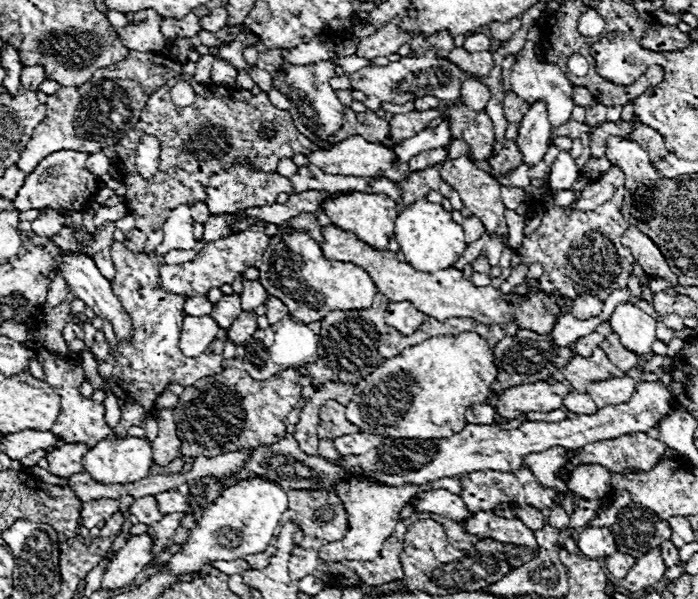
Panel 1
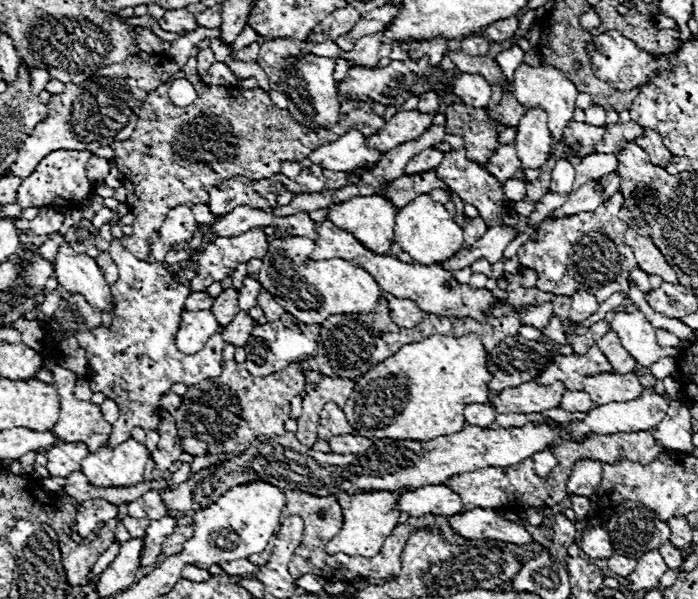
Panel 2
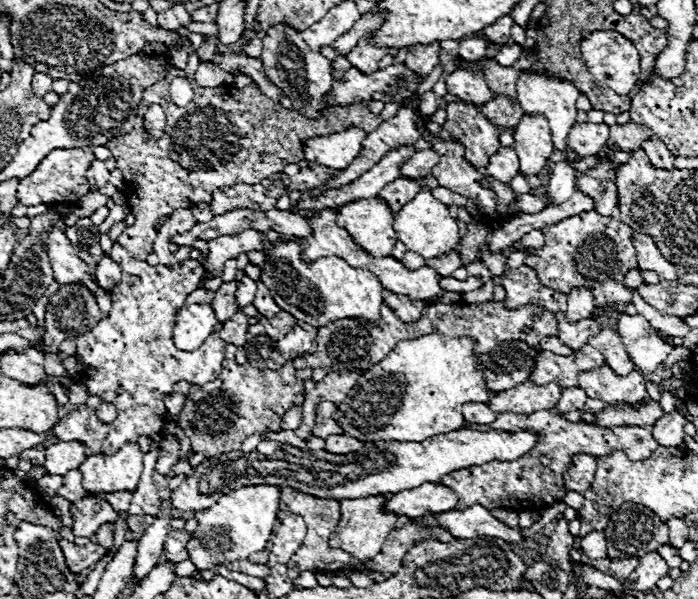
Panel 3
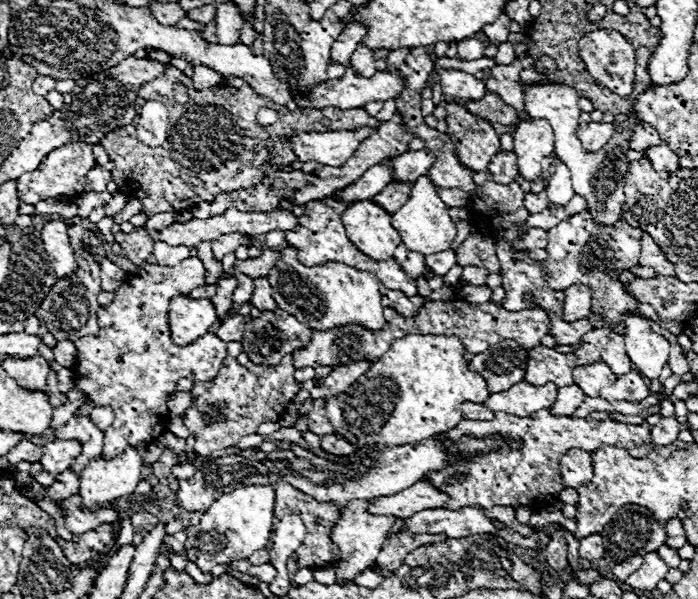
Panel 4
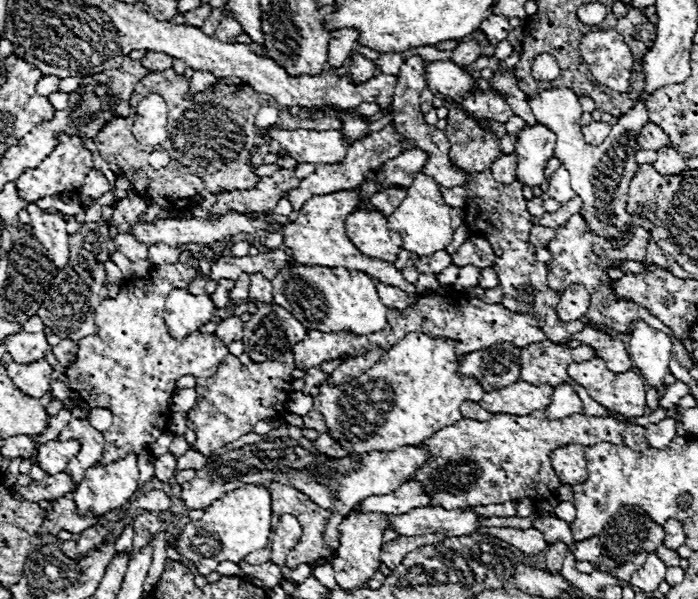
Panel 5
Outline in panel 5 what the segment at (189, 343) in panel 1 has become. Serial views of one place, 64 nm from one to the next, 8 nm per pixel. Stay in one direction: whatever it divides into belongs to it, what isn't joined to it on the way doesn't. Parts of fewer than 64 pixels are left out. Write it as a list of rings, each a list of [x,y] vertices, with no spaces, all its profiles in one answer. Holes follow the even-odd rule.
[[[172,290],[166,298],[164,320],[172,338],[180,340],[198,332],[202,324],[208,324],[214,314],[214,304],[208,294],[192,296],[188,290]]]

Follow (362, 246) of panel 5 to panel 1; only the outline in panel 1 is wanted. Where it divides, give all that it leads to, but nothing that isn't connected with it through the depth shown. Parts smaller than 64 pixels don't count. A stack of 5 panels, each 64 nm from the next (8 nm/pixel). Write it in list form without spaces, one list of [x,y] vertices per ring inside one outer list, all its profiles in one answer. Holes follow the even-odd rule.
[[[338,192],[334,198],[326,198],[322,202],[324,214],[330,216],[330,220],[342,228],[352,230],[358,238],[364,238],[368,246],[376,246],[376,250],[384,250],[388,246],[388,238],[394,234],[394,220],[398,218],[400,210],[398,204],[384,196],[384,194],[362,194],[362,192]]]

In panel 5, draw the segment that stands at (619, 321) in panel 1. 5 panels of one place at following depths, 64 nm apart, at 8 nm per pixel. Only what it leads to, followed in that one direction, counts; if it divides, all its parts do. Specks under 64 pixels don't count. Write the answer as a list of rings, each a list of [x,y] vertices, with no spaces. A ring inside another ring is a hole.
[[[642,320],[632,322],[634,328],[630,332],[628,340],[628,354],[634,362],[634,366],[640,370],[642,378],[654,386],[660,388],[668,370],[670,360],[670,338],[664,332],[654,330]]]

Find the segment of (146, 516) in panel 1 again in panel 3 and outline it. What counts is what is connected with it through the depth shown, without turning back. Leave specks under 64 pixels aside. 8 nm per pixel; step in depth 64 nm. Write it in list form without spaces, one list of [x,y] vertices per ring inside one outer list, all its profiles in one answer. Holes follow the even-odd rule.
[[[158,448],[151,449],[144,454],[144,469],[140,478],[140,486],[134,494],[134,500],[128,508],[128,514],[148,514],[148,516],[160,516],[162,514],[162,500],[154,486],[152,475],[155,472],[155,464],[158,459]]]

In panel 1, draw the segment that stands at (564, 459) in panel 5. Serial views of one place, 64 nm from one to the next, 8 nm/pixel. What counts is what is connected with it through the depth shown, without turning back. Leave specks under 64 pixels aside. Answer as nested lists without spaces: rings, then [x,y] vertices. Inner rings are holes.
[[[578,466],[572,470],[568,488],[586,500],[596,500],[596,498],[606,498],[612,494],[610,486],[610,474],[602,466]]]

